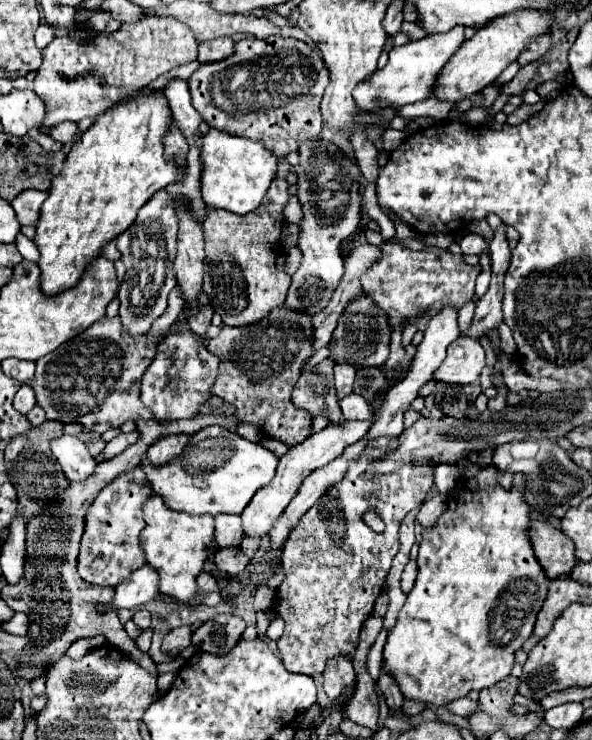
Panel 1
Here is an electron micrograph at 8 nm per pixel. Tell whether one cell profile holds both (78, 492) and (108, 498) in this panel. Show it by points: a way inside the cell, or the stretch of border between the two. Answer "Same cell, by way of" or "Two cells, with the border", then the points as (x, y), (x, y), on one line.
Two cells, with the border (79, 574), (77, 572), (77, 558), (89, 506), (109, 482), (121, 477), (121, 474), (132, 472), (137, 466), (140, 466)

